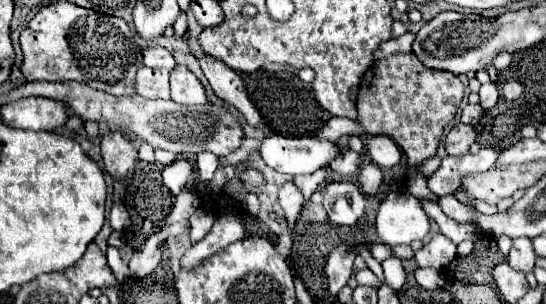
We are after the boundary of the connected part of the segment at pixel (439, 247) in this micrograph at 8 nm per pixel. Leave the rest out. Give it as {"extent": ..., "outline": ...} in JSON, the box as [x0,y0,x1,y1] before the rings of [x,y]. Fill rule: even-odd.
{"extent":[416,233,456,269],"outline":[[[442,233],[432,235],[428,243],[424,243],[422,249],[416,251],[416,263],[418,267],[434,267],[434,269],[444,269],[450,265],[456,257],[456,245],[444,237]]]}

